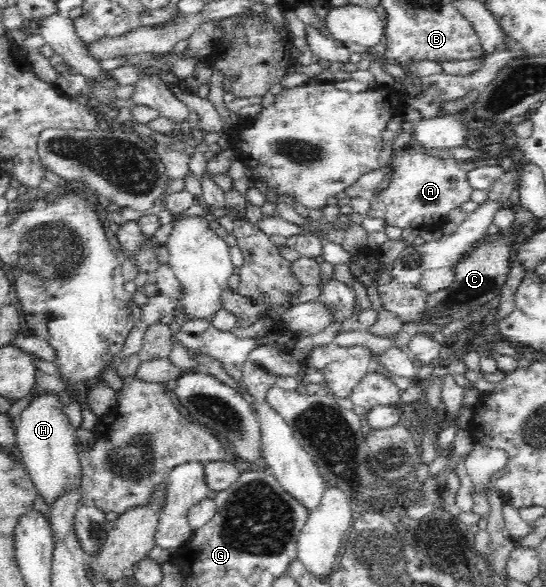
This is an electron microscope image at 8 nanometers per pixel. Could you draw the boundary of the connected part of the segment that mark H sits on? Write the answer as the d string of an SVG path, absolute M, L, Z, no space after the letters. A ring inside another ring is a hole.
M40 396L24 409L17 428L17 447L22 452L25 467L34 481L37 494L48 504L64 487L81 482L80 459L76 448L76 431L59 411L60 396Z

